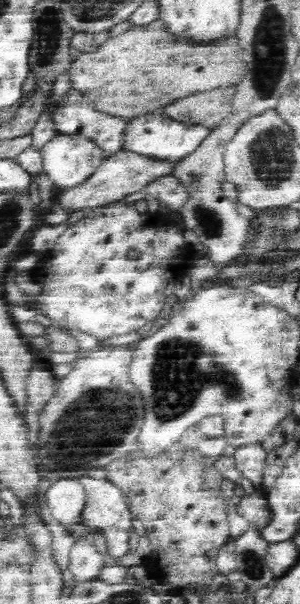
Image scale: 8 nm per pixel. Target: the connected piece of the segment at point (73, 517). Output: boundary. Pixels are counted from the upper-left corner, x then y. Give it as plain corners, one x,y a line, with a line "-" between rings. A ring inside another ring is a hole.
60,478
45,493
49,513
65,528
79,524
85,496
84,486
76,478

